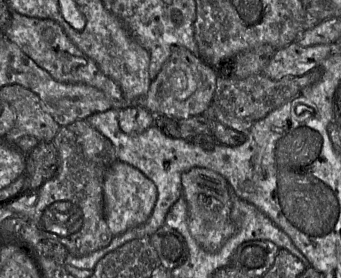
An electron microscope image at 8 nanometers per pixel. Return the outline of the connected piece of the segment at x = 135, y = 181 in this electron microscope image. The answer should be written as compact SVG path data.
M121 161L109 167L104 181L105 217L113 234L142 225L151 215L157 198L155 184L135 167Z

